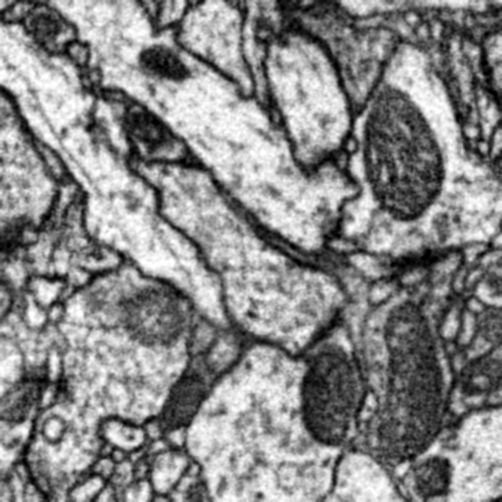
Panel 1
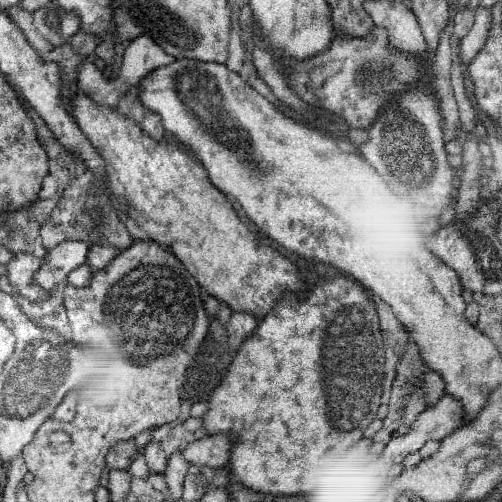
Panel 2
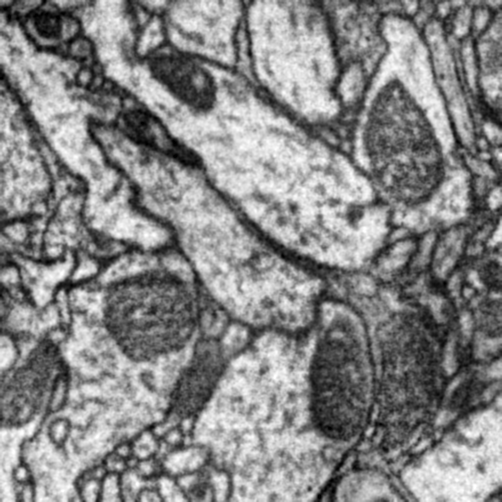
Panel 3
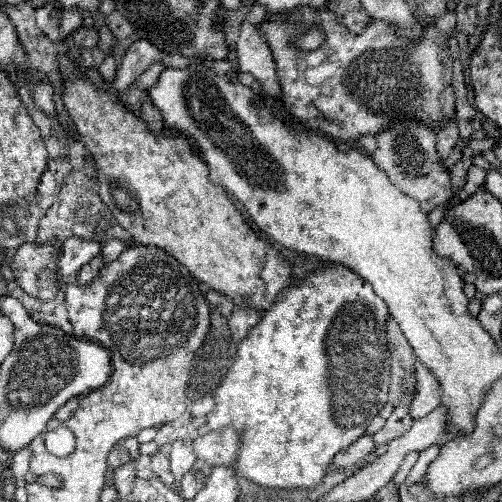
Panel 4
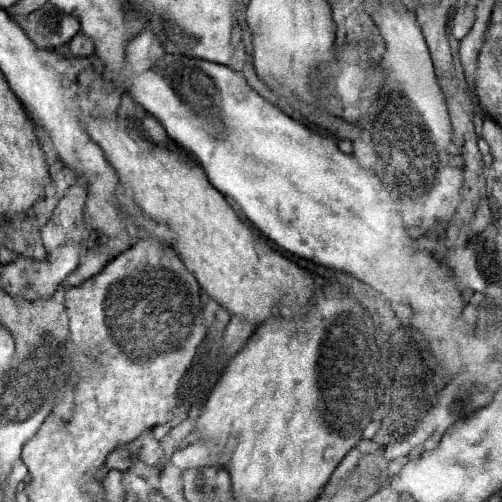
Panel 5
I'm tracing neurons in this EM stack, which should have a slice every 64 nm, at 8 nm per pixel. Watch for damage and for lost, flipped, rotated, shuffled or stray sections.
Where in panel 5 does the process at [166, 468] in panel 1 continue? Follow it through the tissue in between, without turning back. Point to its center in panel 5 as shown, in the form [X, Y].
[199, 455]

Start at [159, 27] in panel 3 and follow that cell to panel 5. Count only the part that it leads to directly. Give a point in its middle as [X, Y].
[145, 49]

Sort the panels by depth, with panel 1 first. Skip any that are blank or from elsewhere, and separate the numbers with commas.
1, 3, 5, 2, 4

